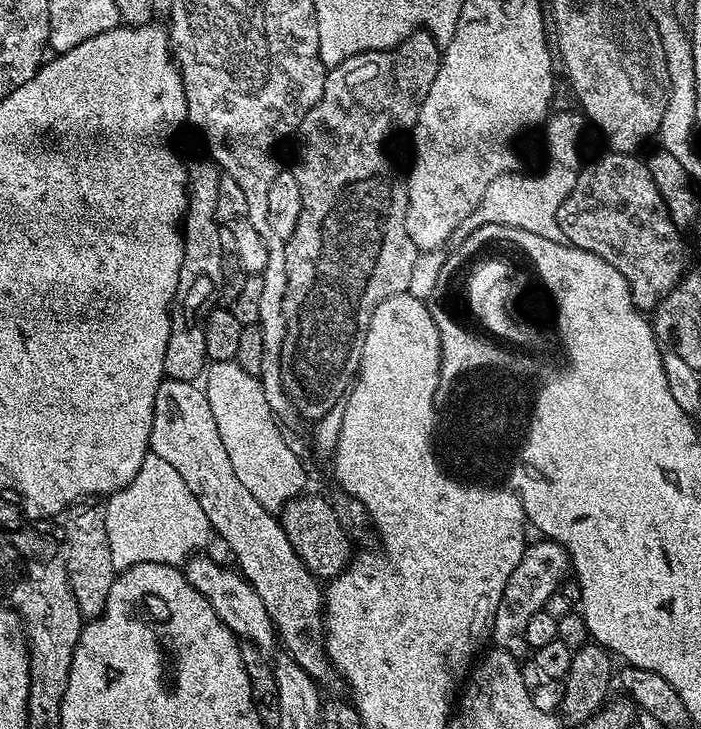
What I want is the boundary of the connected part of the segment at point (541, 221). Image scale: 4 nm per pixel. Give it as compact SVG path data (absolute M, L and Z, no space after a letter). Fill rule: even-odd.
M549 163L547 167L533 176L520 176L521 173L515 171L505 172L503 176L494 178L494 182L486 186L486 194L482 194L482 202L478 202L474 214L470 214L470 218L466 218L456 228L456 236L463 238L482 226L497 224L528 230L530 234L538 234L538 238L563 241L564 235L558 226L558 210L562 202L566 202L570 190L574 190L577 170L553 163Z

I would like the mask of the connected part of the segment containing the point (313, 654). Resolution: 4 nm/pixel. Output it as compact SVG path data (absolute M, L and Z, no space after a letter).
M167 378L161 380L154 398L150 452L151 455L170 462L170 466L178 470L182 482L190 486L190 494L198 498L213 533L221 536L226 546L230 546L235 567L254 586L258 598L262 598L262 606L266 606L266 614L270 614L272 627L283 651L291 655L315 681L323 682L328 675L331 677L334 669L328 655L324 653L324 594L321 581L312 575L294 546L290 546L290 538L286 538L279 519L264 508L262 502L258 502L258 498L254 498L254 494L250 494L250 490L242 486L238 474L234 474L234 462L230 462L230 454L226 454L226 446L222 446L222 434L218 434L218 422L214 422L214 410L210 410L208 393L199 383Z

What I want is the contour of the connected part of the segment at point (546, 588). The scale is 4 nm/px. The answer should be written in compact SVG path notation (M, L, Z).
M536 538L533 544L531 541L525 547L518 566L514 566L514 574L510 574L510 582L506 582L506 590L498 602L496 616L492 619L491 643L514 657L523 657L523 652L529 651L524 637L526 622L530 622L532 615L543 609L550 594L554 594L561 587L560 580L566 579L567 576L569 579L570 557L561 544L547 538Z

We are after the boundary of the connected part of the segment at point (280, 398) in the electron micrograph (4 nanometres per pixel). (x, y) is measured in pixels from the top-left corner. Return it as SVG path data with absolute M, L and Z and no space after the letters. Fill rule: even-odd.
M267 222L257 225L258 234L266 242L268 258L266 270L262 273L262 298L258 298L258 318L262 330L262 370L258 377L262 390L266 394L266 402L270 402L270 410L277 421L285 425L298 420L298 413L294 402L288 397L284 389L284 375L282 374L282 346L286 342L286 318L284 317L284 303L286 302L286 258L284 257L285 237L270 228ZM285 420L285 421L284 421Z

